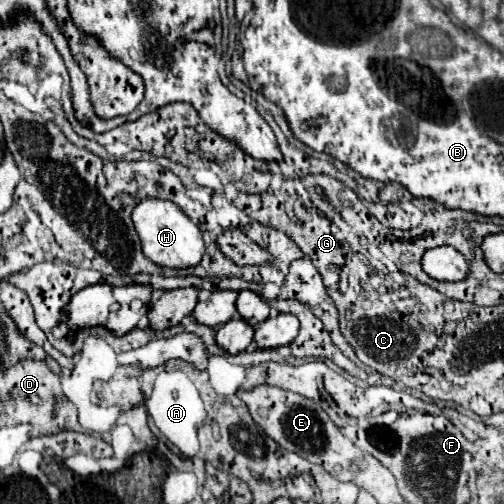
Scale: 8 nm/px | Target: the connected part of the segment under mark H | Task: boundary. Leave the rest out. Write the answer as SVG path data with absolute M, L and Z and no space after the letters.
M144 199L132 213L134 227L142 241L142 253L160 267L186 269L196 267L204 255L204 241L200 229L172 203L162 199Z

